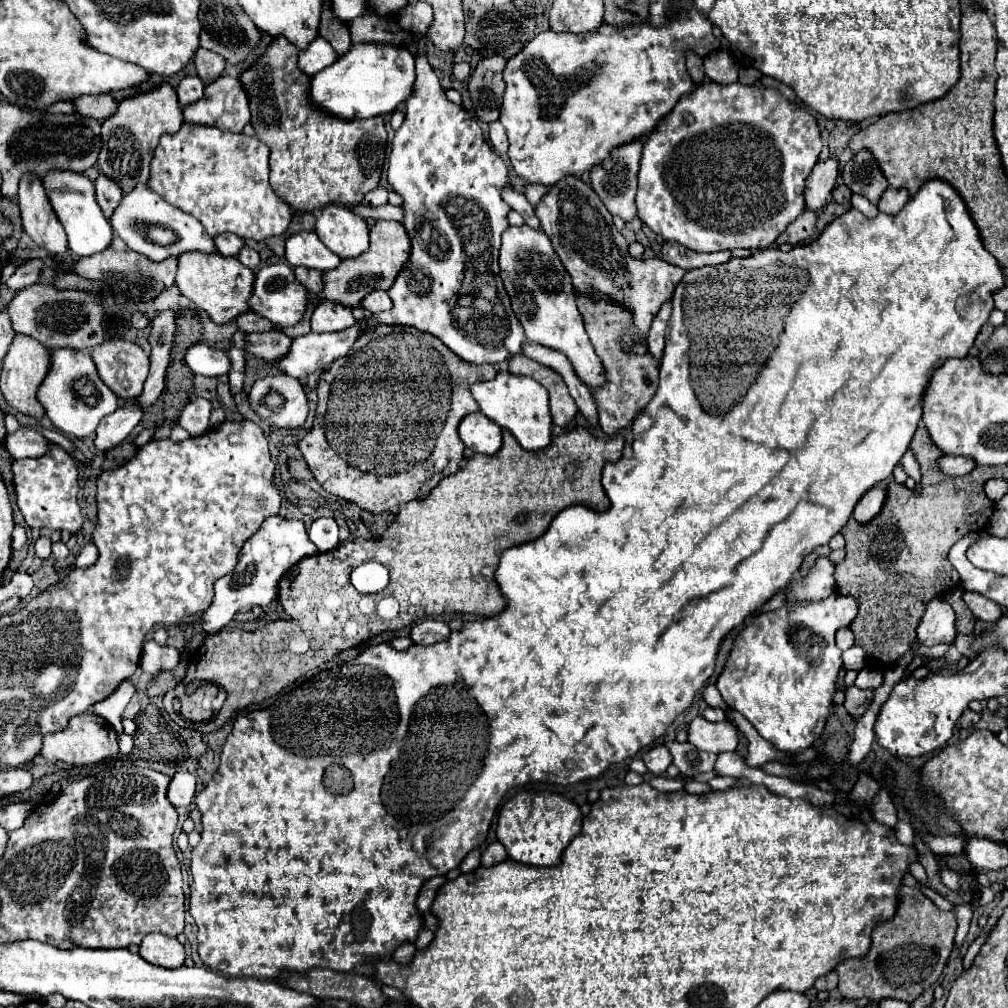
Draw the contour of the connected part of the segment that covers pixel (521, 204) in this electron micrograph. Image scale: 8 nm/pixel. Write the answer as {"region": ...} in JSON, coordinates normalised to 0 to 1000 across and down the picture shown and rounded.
{"region":[[[505,188],[505,189],[501,189],[499,195],[501,195],[501,197],[505,199],[505,203],[507,203],[507,205],[521,217],[521,221],[523,221],[525,225],[529,225],[529,227],[537,227],[537,221],[535,221],[531,209],[529,209],[529,203],[521,197],[519,191],[515,191],[515,189],[511,189],[511,188]]]}

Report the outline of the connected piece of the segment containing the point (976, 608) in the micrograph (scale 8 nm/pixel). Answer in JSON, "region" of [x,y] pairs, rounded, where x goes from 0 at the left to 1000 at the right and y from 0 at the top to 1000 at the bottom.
{"region":[[[957,586],[955,596],[965,606],[965,610],[969,614],[973,614],[973,616],[989,616],[993,612],[993,608],[995,608],[989,598],[985,598],[983,594],[977,594],[975,590],[965,588],[965,586]]]}

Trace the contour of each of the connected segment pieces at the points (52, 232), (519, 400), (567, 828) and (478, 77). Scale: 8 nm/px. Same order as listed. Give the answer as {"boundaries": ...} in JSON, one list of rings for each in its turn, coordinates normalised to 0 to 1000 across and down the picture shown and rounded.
{"boundaries":[[[[25,172],[19,180],[17,197],[25,231],[49,251],[64,251],[66,233],[49,201],[43,178],[35,172]]],[[[497,368],[487,378],[475,378],[467,382],[467,390],[475,400],[477,410],[481,410],[487,418],[495,420],[495,424],[505,426],[517,443],[523,447],[535,447],[547,438],[547,410],[545,410],[545,394],[543,386],[533,380],[529,374],[509,372],[505,368]]],[[[517,785],[507,795],[503,795],[495,807],[493,832],[501,838],[507,852],[531,860],[553,858],[561,840],[576,826],[578,809],[574,801],[555,789],[545,785]]],[[[497,55],[483,57],[473,63],[471,70],[463,78],[463,90],[471,108],[471,116],[479,122],[495,118],[495,106],[501,88],[497,70],[501,63],[503,61]]]]}

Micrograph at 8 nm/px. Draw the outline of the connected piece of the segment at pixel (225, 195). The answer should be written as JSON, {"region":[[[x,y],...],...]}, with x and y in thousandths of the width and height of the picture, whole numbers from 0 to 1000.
{"region":[[[182,122],[182,126],[172,134],[162,134],[150,160],[148,186],[160,193],[168,203],[191,213],[199,219],[207,235],[219,231],[233,231],[239,237],[263,239],[271,233],[281,233],[293,213],[291,205],[283,201],[267,182],[267,146],[255,136],[245,136],[241,132],[225,132],[207,124]]]}

